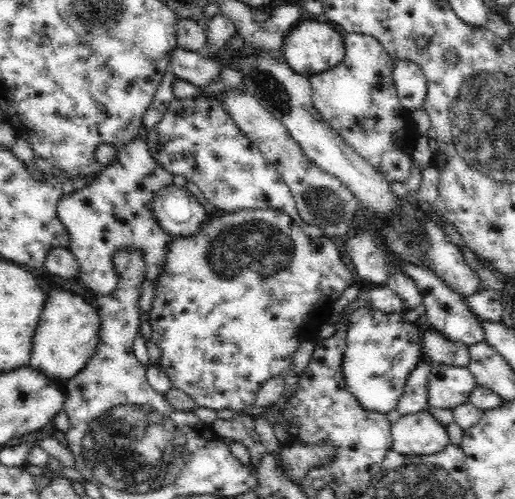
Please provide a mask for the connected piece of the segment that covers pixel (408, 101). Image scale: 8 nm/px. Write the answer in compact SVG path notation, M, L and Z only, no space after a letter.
M395 60L393 82L402 108L410 111L423 107L427 94L427 79L418 65Z

